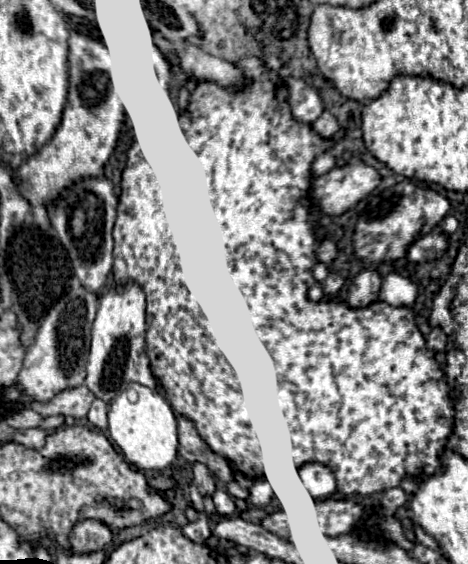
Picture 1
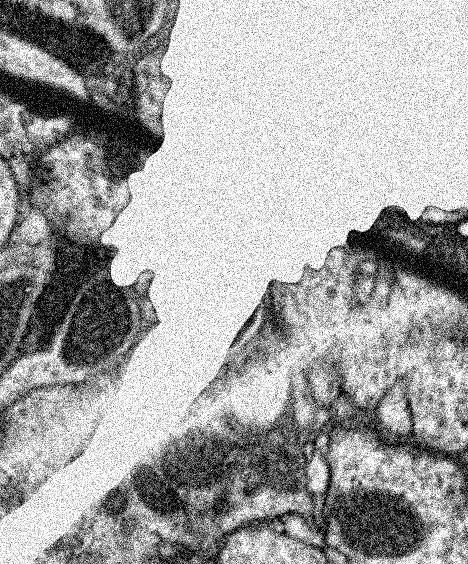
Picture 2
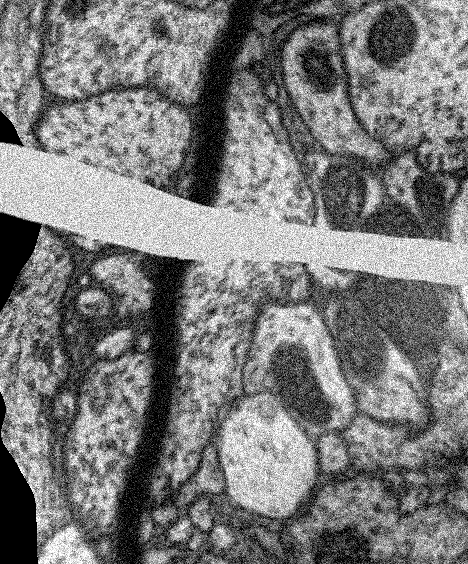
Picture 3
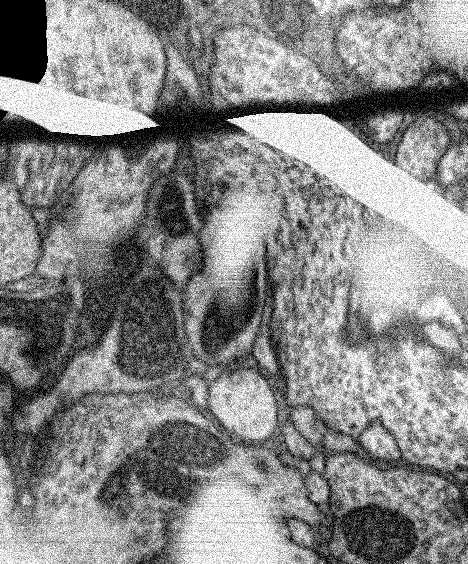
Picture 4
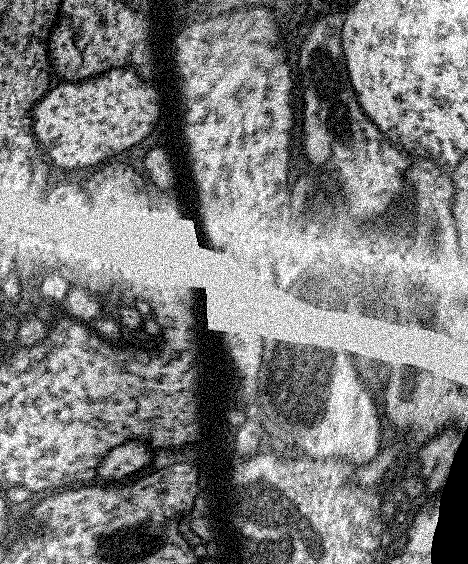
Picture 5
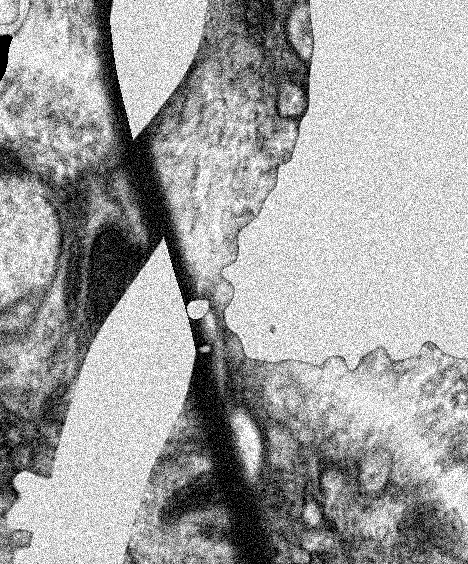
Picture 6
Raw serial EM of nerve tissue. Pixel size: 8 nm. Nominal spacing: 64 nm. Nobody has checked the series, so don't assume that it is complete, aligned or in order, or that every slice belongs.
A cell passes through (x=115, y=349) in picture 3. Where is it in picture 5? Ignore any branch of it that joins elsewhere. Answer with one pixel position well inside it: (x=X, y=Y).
(x=53, y=287)

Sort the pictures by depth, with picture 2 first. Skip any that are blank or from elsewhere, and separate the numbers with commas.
2, 4, 5, 6, 1, 3

